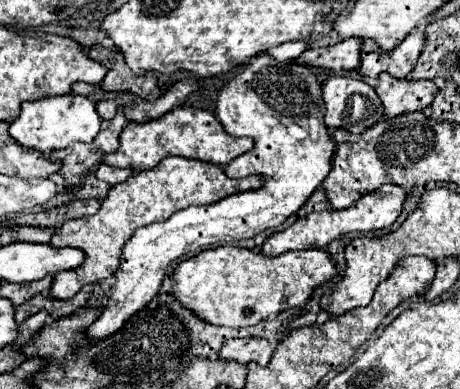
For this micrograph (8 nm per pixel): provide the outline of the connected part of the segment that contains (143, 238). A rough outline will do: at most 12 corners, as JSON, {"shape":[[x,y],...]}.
{"shape":[[252,58],[216,116],[260,190],[136,230],[88,338],[144,308],[172,262],[280,226],[324,182],[334,140],[310,66]]}

